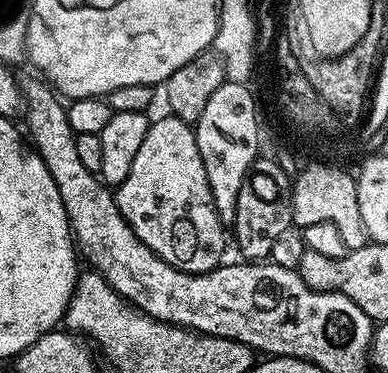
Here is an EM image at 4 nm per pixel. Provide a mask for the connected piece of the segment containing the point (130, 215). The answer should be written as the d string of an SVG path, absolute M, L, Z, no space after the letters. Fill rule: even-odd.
M165 115L151 123L148 134L144 134L144 142L140 142L132 158L128 176L117 185L118 209L128 226L132 226L136 238L140 238L140 242L168 262L168 266L176 266L176 270L181 272L210 272L224 260L222 251L226 248L226 236L222 233L223 217L214 206L194 128L178 116Z

